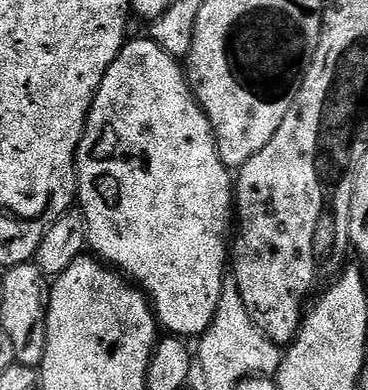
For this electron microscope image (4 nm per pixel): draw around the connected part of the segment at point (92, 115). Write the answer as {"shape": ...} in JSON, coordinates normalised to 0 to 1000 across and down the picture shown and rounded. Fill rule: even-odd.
{"shape":[[[359,95],[334,121],[334,131],[296,164],[285,195],[274,205],[274,226],[261,236],[236,300],[236,326],[215,364],[215,385],[204,392],[204,462],[209,469],[209,528],[226,541],[236,577],[236,626],[245,649],[277,667],[288,679],[315,690],[375,733],[399,759],[410,790],[421,800],[429,833],[443,836],[457,859],[500,872],[538,869],[557,854],[568,831],[579,831],[579,810],[590,800],[590,769],[601,769],[606,715],[622,692],[622,600],[617,577],[633,569],[633,446],[601,410],[584,367],[584,341],[541,274],[541,254],[530,249],[511,192],[500,172],[459,133],[448,133],[408,95]]]}

